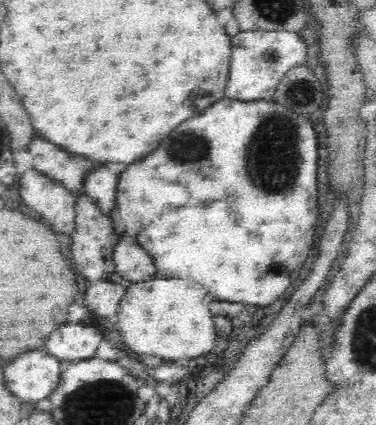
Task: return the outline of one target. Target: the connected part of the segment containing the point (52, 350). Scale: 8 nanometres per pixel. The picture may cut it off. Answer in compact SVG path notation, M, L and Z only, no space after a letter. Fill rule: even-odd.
M65 323L53 329L45 341L45 351L59 361L89 359L101 343L101 333L92 326Z

